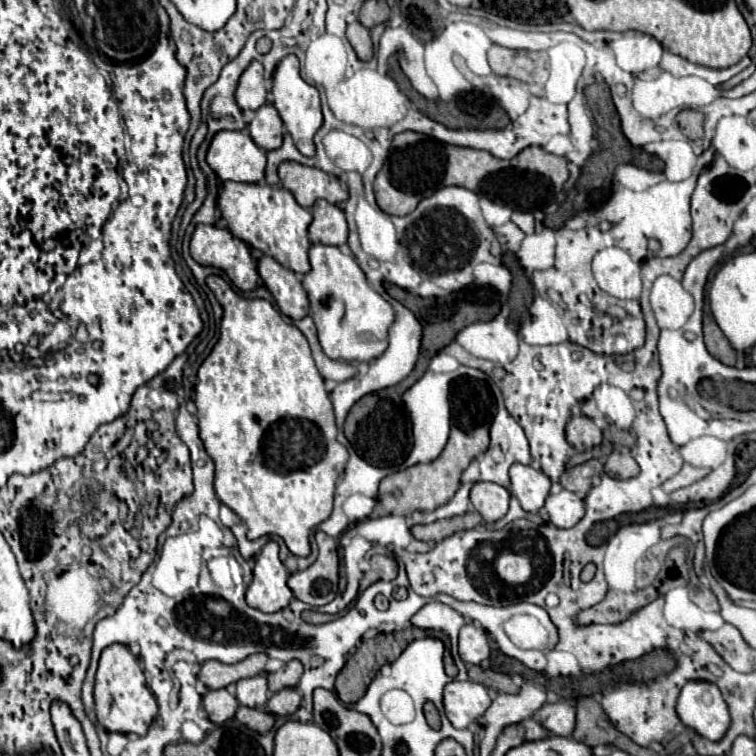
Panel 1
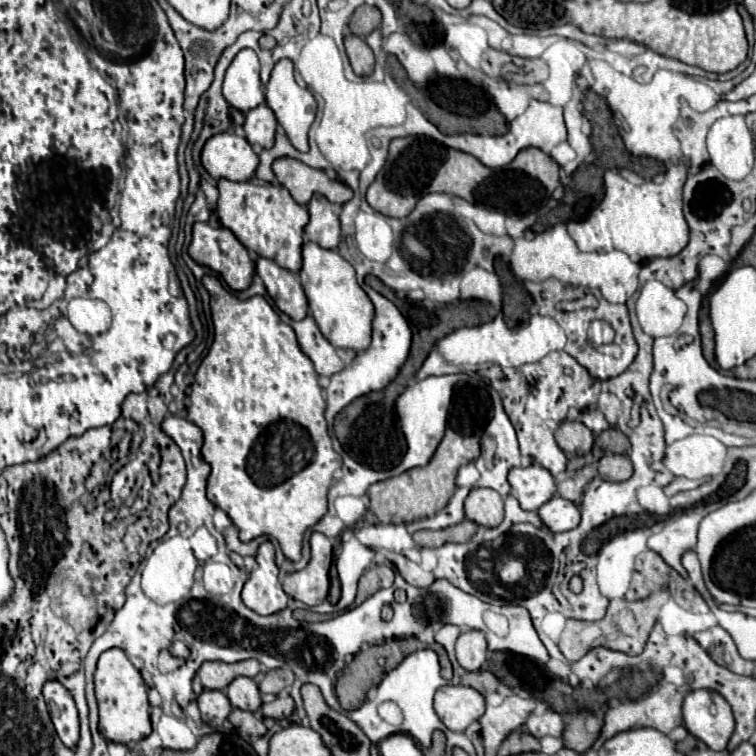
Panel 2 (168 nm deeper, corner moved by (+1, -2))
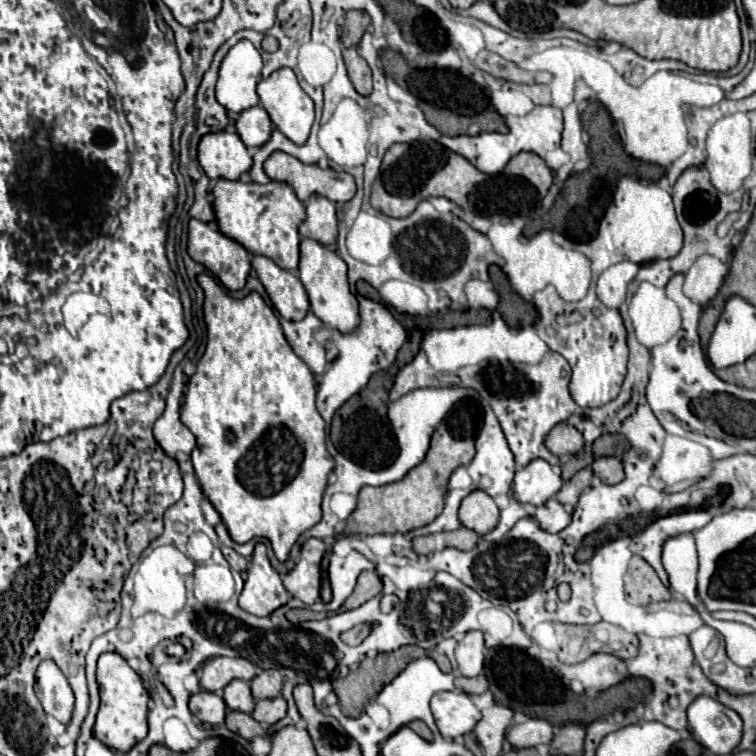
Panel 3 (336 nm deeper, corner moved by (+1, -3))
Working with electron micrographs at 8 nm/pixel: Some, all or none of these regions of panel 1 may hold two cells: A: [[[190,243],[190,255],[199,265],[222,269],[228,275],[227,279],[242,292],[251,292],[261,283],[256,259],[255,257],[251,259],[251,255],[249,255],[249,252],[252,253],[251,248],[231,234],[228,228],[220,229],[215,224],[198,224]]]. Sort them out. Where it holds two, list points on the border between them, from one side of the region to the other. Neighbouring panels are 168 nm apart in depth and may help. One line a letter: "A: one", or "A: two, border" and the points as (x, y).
A: one

